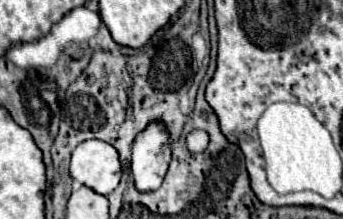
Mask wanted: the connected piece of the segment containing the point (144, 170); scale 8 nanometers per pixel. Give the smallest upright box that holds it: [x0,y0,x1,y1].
[131,122,171,192]

